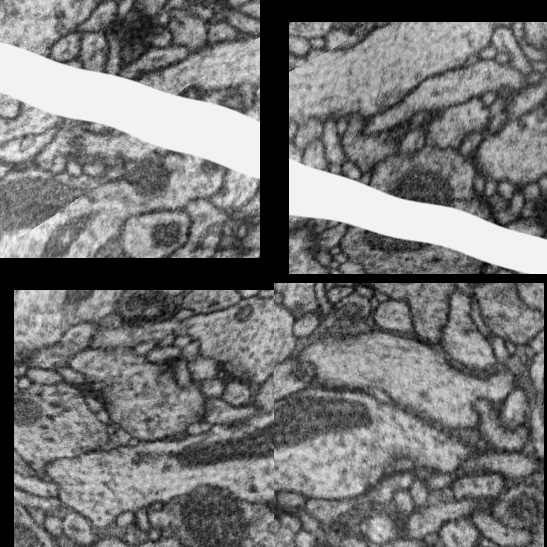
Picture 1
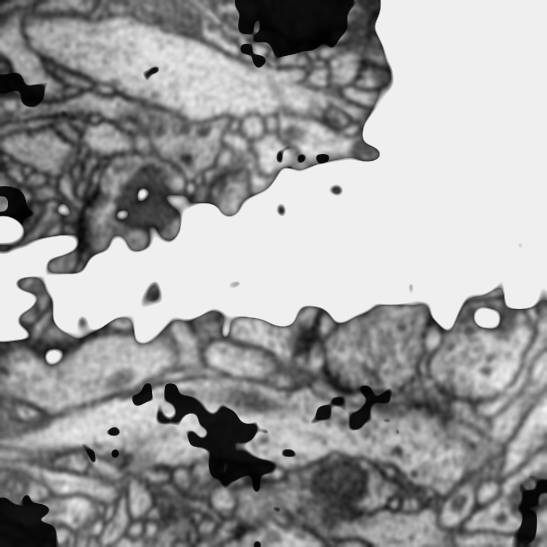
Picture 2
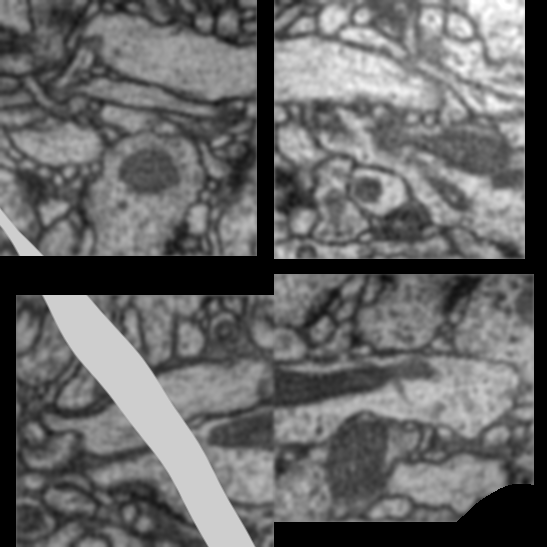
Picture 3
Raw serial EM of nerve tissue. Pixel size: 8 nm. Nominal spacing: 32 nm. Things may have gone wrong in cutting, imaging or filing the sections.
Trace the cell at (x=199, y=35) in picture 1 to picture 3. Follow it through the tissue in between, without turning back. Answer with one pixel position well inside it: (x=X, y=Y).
(x=330, y=18)

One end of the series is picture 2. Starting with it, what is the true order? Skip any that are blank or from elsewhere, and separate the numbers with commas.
2, 1, 3

